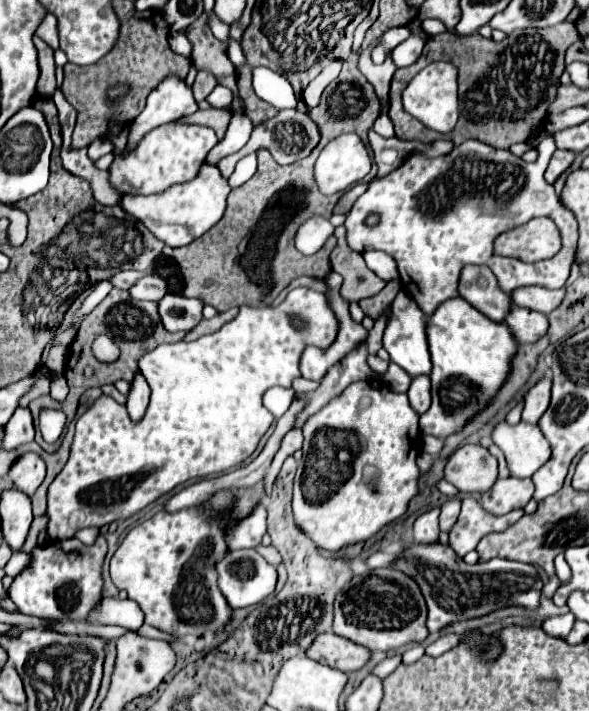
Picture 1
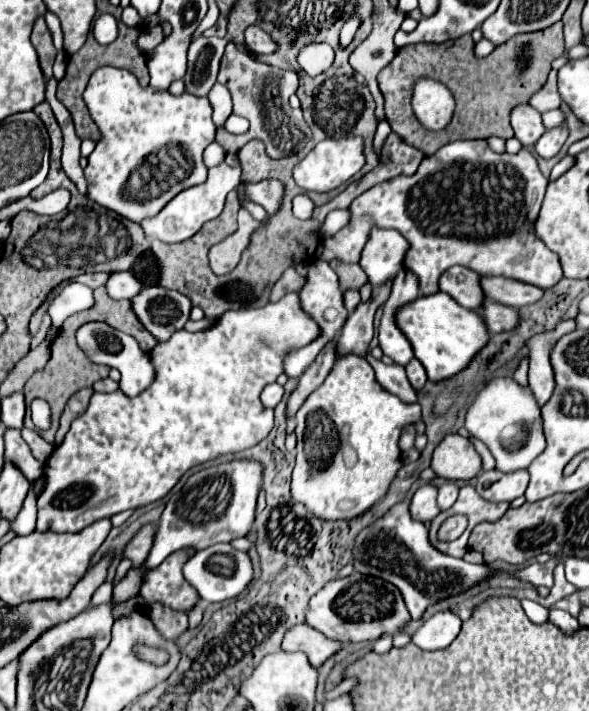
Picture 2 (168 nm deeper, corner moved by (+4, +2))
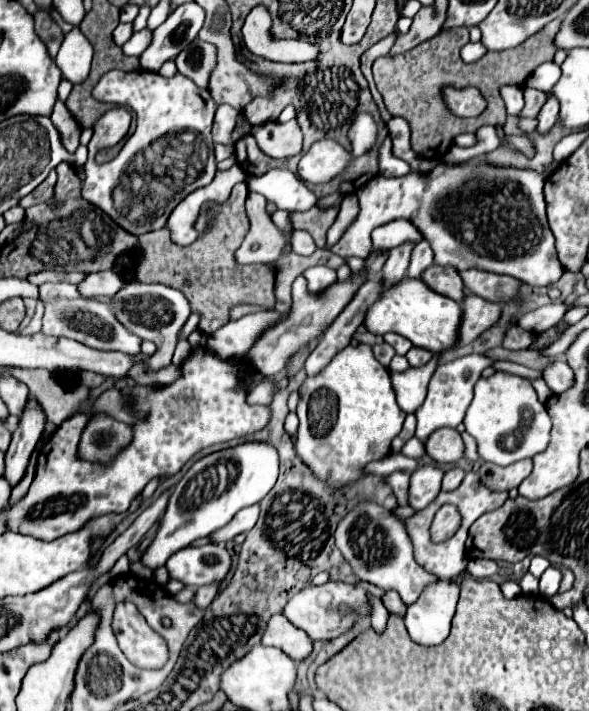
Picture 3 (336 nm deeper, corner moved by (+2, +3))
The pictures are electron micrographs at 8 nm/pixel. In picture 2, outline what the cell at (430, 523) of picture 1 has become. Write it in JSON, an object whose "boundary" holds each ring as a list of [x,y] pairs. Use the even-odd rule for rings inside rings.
{"boundary":[[[433,484],[421,486],[411,500],[411,516],[423,524],[431,522],[439,514],[435,498],[437,498],[437,488]]]}

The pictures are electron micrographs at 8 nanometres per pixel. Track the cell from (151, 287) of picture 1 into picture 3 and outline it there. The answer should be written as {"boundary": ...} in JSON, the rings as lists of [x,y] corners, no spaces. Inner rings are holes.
{"boundary":[[[99,271],[89,273],[85,279],[77,285],[79,293],[83,297],[111,297],[123,287],[123,279],[115,271]]]}

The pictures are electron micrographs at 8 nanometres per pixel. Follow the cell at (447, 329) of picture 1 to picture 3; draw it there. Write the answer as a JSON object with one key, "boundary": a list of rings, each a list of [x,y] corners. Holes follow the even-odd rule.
{"boundary":[[[401,279],[393,287],[385,289],[381,297],[365,313],[365,327],[375,335],[399,333],[407,337],[415,347],[425,347],[429,351],[447,351],[457,341],[461,321],[461,305],[449,297],[441,297],[429,289],[421,279]]]}

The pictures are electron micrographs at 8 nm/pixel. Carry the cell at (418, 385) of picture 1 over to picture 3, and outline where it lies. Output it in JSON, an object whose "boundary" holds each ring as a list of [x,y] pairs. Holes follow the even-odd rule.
{"boundary":[[[411,347],[405,357],[409,359],[411,367],[423,367],[431,359],[431,351],[425,351],[423,347]]]}

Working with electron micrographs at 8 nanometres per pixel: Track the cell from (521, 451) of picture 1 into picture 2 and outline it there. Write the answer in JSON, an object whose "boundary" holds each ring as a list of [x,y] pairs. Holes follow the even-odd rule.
{"boundary":[[[495,378],[479,390],[477,398],[467,410],[465,428],[487,444],[487,448],[495,456],[497,470],[501,472],[525,470],[545,450],[539,406],[529,388],[521,388],[511,378]]]}

